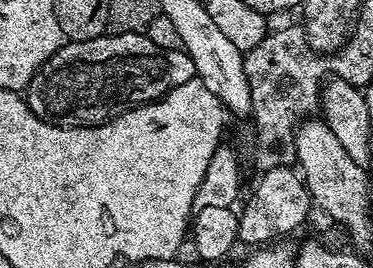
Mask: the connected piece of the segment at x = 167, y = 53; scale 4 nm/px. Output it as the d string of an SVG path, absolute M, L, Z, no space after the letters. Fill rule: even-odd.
M116 33L104 35L97 39L89 39L88 41L67 41L60 45L54 55L49 58L39 70L38 74L32 79L31 84L25 90L25 100L30 109L36 113L42 121L49 121L53 125L61 125L73 129L86 129L92 125L104 125L106 121L112 121L115 117L120 117L125 111L135 109L139 105L146 105L148 101L156 100L168 93L171 89L181 87L181 83L189 83L196 80L195 68L193 67L193 59L182 49L166 49L165 47L157 47L157 43L153 43L153 39L149 39L143 33Z

